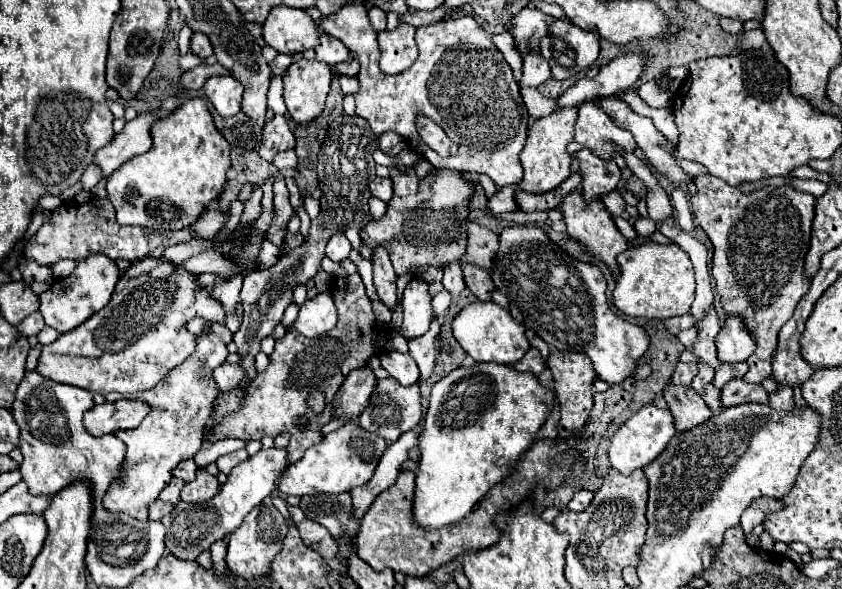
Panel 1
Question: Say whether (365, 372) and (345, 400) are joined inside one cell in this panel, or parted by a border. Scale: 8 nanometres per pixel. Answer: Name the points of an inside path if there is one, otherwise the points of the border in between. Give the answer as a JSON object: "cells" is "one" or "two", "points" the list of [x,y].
{"cells":"one","points":[[348,387]]}

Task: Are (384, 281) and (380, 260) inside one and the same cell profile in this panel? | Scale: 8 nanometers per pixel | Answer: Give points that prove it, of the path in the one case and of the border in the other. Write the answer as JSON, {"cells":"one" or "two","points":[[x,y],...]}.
{"cells":"one","points":[[378,270]]}

